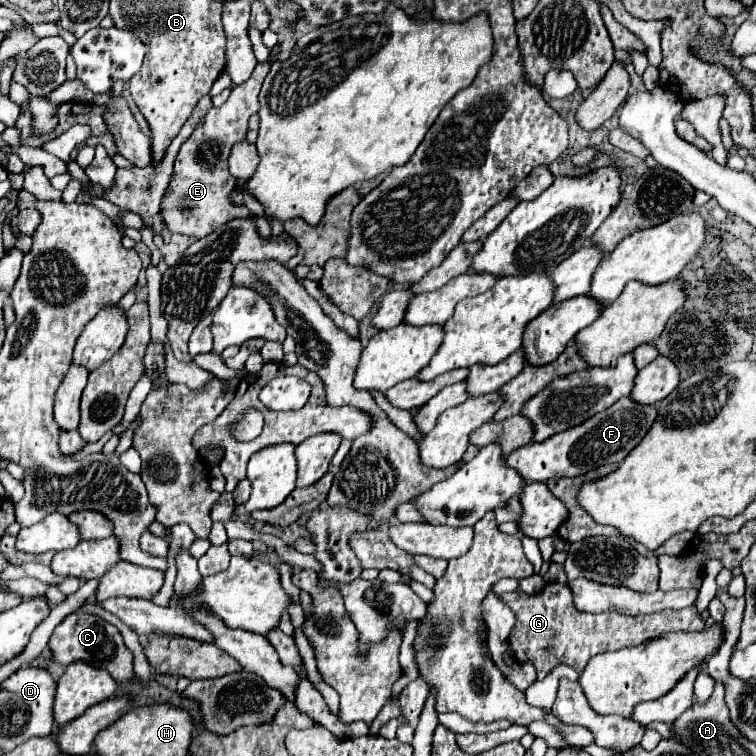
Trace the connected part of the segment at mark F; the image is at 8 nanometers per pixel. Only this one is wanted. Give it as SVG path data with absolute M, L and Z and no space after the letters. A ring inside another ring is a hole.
M631 398L617 400L615 406L607 408L599 416L593 416L579 428L569 428L567 432L559 432L541 444L525 444L507 456L507 468L513 468L523 476L525 482L545 482L551 476L581 476L587 474L591 468L609 464L609 462L623 462L623 458L639 444L639 440L647 434L655 420L653 406L635 404Z

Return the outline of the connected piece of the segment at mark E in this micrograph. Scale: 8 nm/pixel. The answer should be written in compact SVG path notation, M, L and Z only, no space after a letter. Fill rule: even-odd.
M281 42L271 48L271 56L267 62L257 62L251 78L243 82L241 86L233 86L231 96L221 108L211 108L203 122L195 128L195 132L183 142L177 158L171 182L167 186L165 198L161 202L161 216L171 232L185 234L191 238L203 238L211 232L215 232L219 226L223 226L229 220L247 218L252 215L245 206L233 206L229 200L229 194L235 188L235 178L227 170L227 156L231 152L231 144L235 140L243 140L247 134L247 122L251 114L257 114L259 110L259 90L269 74L271 60L281 50Z

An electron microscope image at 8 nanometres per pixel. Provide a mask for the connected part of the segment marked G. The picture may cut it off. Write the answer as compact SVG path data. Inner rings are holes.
M547 584L541 594L527 596L521 590L511 594L501 594L501 600L515 612L517 622L509 634L509 646L515 652L517 662L531 662L537 670L537 680L543 680L555 666L567 664L581 672L589 658L607 650L621 650L627 646L637 646L647 640L673 631L699 631L705 624L697 616L695 608L685 610L663 610L645 616L623 616L617 612L585 614L575 610L571 604L571 590L567 584ZM551 644L551 650L547 646Z

